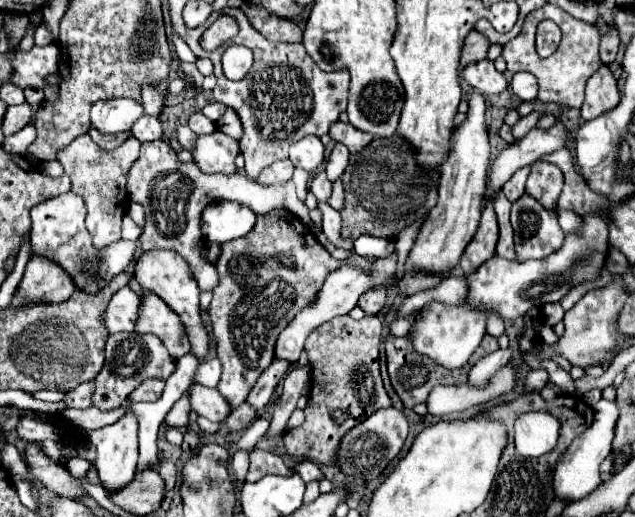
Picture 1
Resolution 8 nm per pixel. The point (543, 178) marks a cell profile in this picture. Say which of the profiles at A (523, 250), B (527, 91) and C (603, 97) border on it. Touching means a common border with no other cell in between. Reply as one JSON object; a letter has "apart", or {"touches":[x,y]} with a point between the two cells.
{"A":{"touches":[538,203]},"B":"apart","C":"apart"}

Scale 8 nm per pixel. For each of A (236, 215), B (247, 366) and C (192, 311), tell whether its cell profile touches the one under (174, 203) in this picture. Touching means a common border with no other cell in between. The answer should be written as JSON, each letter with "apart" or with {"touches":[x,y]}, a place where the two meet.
{"A":{"touches":[223,200]},"B":{"touches":[289,211]},"C":{"touches":[182,258]}}

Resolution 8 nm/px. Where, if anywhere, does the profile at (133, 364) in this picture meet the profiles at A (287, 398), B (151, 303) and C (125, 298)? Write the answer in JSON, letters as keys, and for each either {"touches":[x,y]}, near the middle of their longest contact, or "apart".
{"A":"apart","B":{"touches":[160,340]},"C":{"touches":[122,331]}}

